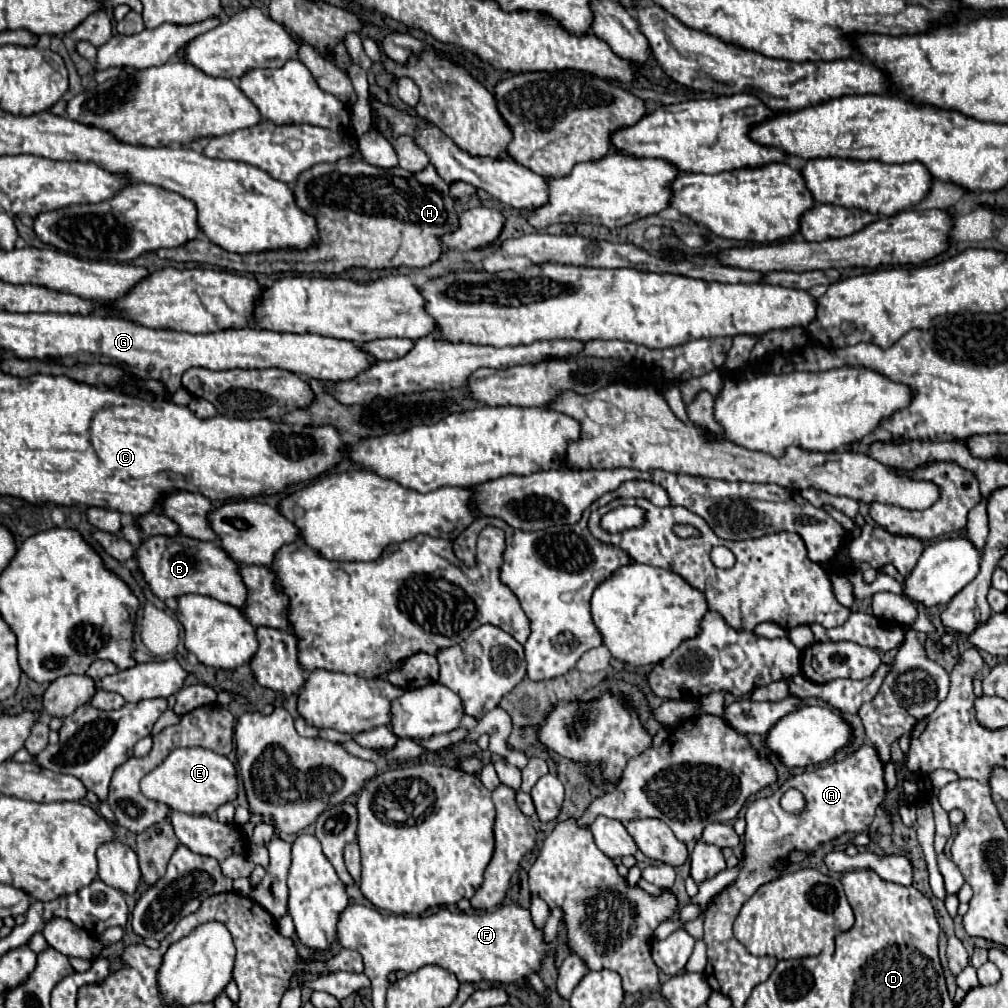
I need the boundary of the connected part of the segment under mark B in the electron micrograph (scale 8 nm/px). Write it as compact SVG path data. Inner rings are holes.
M183 534L177 536L149 536L135 550L137 568L151 592L165 598L177 598L183 594L203 594L235 608L245 606L247 590L239 576L239 566L227 556L227 552L215 542L201 542Z

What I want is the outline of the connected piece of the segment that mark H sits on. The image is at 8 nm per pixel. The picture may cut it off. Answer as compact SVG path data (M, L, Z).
M349 156L349 160L337 160L333 164L315 164L313 168L301 172L297 182L289 184L289 188L293 190L297 206L317 220L317 244L305 250L281 248L257 254L235 254L225 252L207 238L195 238L179 248L157 250L157 256L175 262L197 260L201 264L213 264L225 270L263 274L291 270L341 274L351 266L423 268L441 256L443 248L439 238L459 228L457 212L453 208L455 200L447 194L449 184L437 176L433 166L411 174L399 166L385 170L365 164L365 160L359 156Z

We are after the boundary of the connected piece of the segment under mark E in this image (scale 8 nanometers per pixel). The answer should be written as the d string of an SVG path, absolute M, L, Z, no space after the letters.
M177 748L161 766L141 778L141 792L155 802L169 806L183 814L213 814L217 806L235 800L237 796L237 770L225 758L205 748Z

